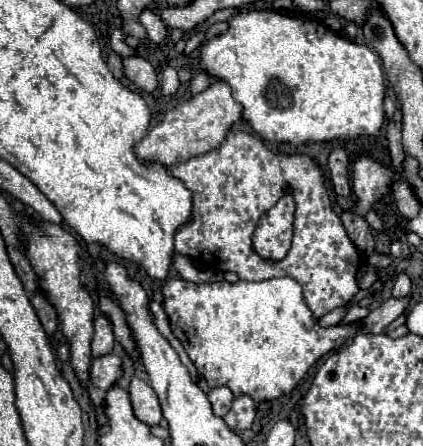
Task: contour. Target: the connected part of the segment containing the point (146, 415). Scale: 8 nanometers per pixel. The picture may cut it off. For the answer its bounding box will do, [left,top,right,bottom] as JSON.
[129,376,161,426]

